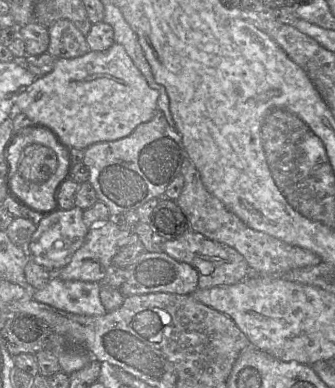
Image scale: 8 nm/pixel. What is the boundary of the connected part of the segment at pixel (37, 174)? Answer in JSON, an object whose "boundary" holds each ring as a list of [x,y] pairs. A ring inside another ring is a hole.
{"boundary":[[[34,143],[22,151],[17,172],[30,182],[43,183],[55,173],[57,165],[57,155],[51,148]]]}

